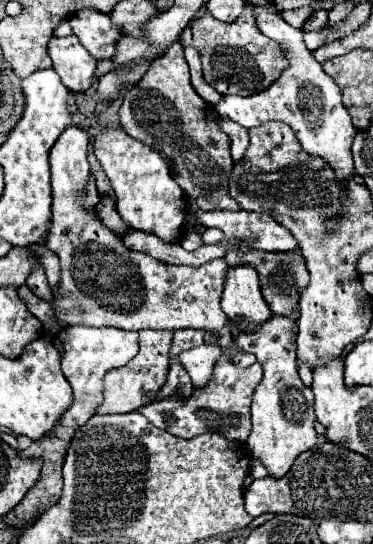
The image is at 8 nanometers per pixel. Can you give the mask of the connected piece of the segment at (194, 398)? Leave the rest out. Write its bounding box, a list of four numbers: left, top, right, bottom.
[139,328,263,442]

